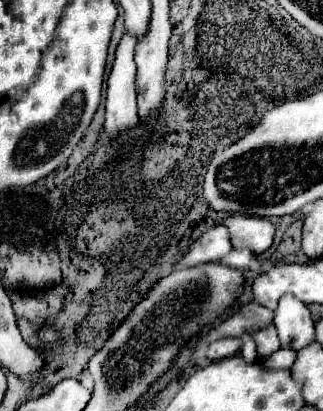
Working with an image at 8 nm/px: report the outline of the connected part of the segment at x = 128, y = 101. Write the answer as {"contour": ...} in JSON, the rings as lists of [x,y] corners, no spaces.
{"contour":[[[125,32],[117,44],[115,64],[107,80],[107,102],[105,102],[105,132],[117,138],[137,122],[137,88],[135,76],[137,66],[133,60],[137,40]]]}

